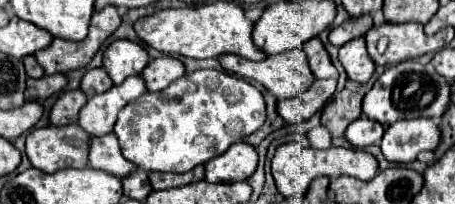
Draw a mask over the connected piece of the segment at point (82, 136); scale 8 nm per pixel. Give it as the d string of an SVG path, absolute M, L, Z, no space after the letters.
M80 125L34 129L26 137L26 155L32 167L44 173L56 173L66 167L84 169L88 165L90 135Z

